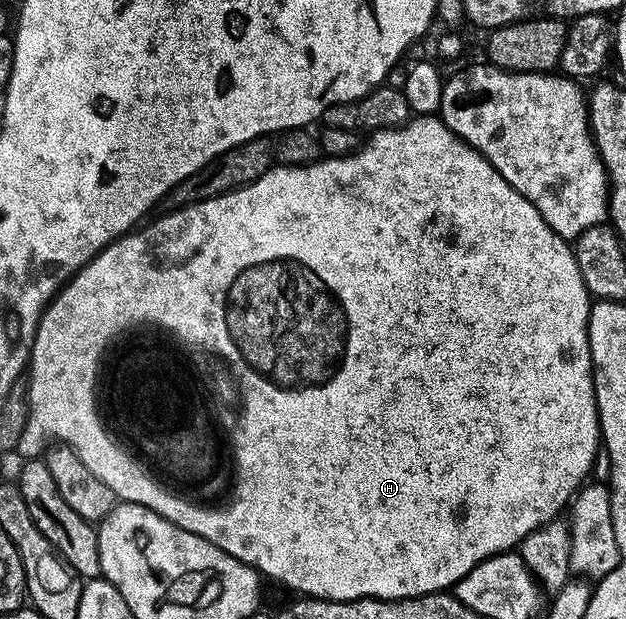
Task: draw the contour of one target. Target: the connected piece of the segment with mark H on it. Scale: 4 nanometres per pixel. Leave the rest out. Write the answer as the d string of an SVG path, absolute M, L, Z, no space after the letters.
M415 116L398 129L379 129L367 141L370 142L351 157L327 156L312 165L271 167L251 185L207 201L198 201L194 205L175 208L170 211L174 213L156 218L147 229L139 228L128 232L99 251L76 276L70 278L55 293L54 300L47 305L38 321L38 330L30 344L28 362L29 413L17 448L23 453L23 458L37 458L51 439L68 445L76 451L76 455L80 455L80 459L84 459L88 471L92 471L96 479L104 479L104 483L112 487L115 498L156 511L156 515L176 523L176 527L184 527L184 531L192 531L192 535L208 539L208 543L240 559L240 563L252 566L263 578L271 577L272 580L295 589L298 592L295 594L303 598L319 597L325 601L355 601L365 597L399 601L405 597L441 593L464 579L464 575L468 575L468 571L472 571L472 567L476 567L484 559L497 553L511 552L515 547L521 546L529 533L555 520L561 514L558 512L567 508L571 498L586 485L593 474L594 460L600 455L602 439L602 429L598 425L598 404L594 394L594 364L588 343L592 298L584 283L584 275L580 275L571 242L552 231L544 215L540 215L540 211L536 211L536 207L532 207L532 203L528 203L528 199L520 195L520 191L516 191L516 187L512 187L512 183L508 183L508 179L504 179L504 175L500 175L500 171L496 171L492 163L488 163L483 153L456 136L444 124L441 116Z

